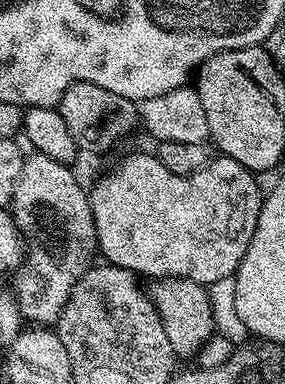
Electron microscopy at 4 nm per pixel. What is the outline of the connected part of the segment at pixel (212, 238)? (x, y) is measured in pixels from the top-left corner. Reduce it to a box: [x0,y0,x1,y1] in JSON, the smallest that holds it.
[90,152,262,287]

